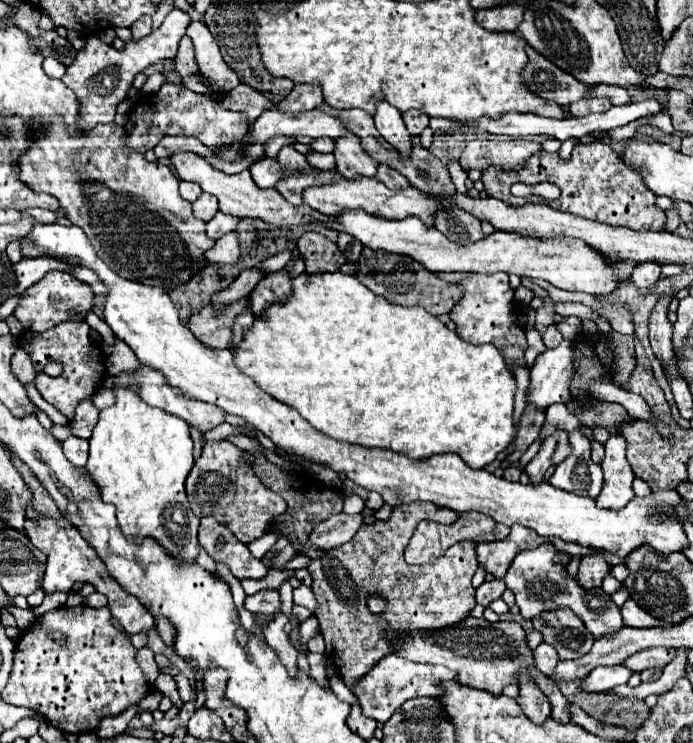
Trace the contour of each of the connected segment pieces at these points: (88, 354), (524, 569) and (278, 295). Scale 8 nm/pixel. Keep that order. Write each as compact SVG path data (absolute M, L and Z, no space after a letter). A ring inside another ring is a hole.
M64 321L58 327L52 327L44 333L26 333L22 339L18 339L18 345L30 355L34 371L36 371L36 389L40 395L54 405L62 415L66 415L72 421L74 409L80 401L88 399L96 393L96 389L102 387L104 381L104 361L100 349L96 349L88 337L90 327L86 321ZM48 361L60 361L64 365L64 373L60 377L48 377L44 373L44 365Z
M540 545L538 549L520 551L512 561L504 577L504 583L516 595L516 605L520 607L522 617L532 619L542 611L550 611L556 607L570 607L596 639L600 635L608 635L608 631L620 631L620 627L624 627L624 621L618 605L610 599L610 595L604 595L602 589L590 589L590 591L582 589L576 579L568 577L564 565L554 563L556 553L558 551L552 545Z
M286 269L264 275L264 279L258 283L258 287L252 289L252 293L250 293L252 313L256 317L262 315L266 307L270 307L272 303L278 303L282 297L290 295L290 291L292 291L292 277L288 275Z

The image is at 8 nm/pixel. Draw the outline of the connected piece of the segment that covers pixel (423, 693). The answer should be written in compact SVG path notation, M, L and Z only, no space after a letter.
M386 655L380 659L370 673L366 673L356 685L354 693L360 701L362 713L366 717L376 719L378 723L386 723L388 717L392 717L408 699L416 697L436 697L442 693L440 683L456 679L456 673L450 671L444 665L426 665L426 663L414 663L408 659L402 659L398 655Z

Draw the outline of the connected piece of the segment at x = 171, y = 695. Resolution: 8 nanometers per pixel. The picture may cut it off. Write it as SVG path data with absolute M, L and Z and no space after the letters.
M158 677L156 687L158 687L160 693L164 693L164 695L178 707L178 711L182 709L184 701L182 701L180 695L178 695L178 687L176 687L176 679L174 679L174 677Z

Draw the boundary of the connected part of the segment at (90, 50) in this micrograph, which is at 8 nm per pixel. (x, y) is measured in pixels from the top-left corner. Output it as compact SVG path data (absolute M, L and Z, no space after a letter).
M174 7L166 15L160 29L152 31L142 41L126 43L124 51L116 51L114 47L102 43L98 37L90 37L86 47L82 51L78 51L74 63L66 69L66 75L62 77L64 85L76 93L76 99L80 103L78 127L82 131L90 131L92 127L96 127L100 123L112 123L118 103L124 101L128 89L132 87L132 79L160 59L174 59L176 51L178 51L178 43L186 35L186 27L190 23L192 23L190 15L186 11Z

